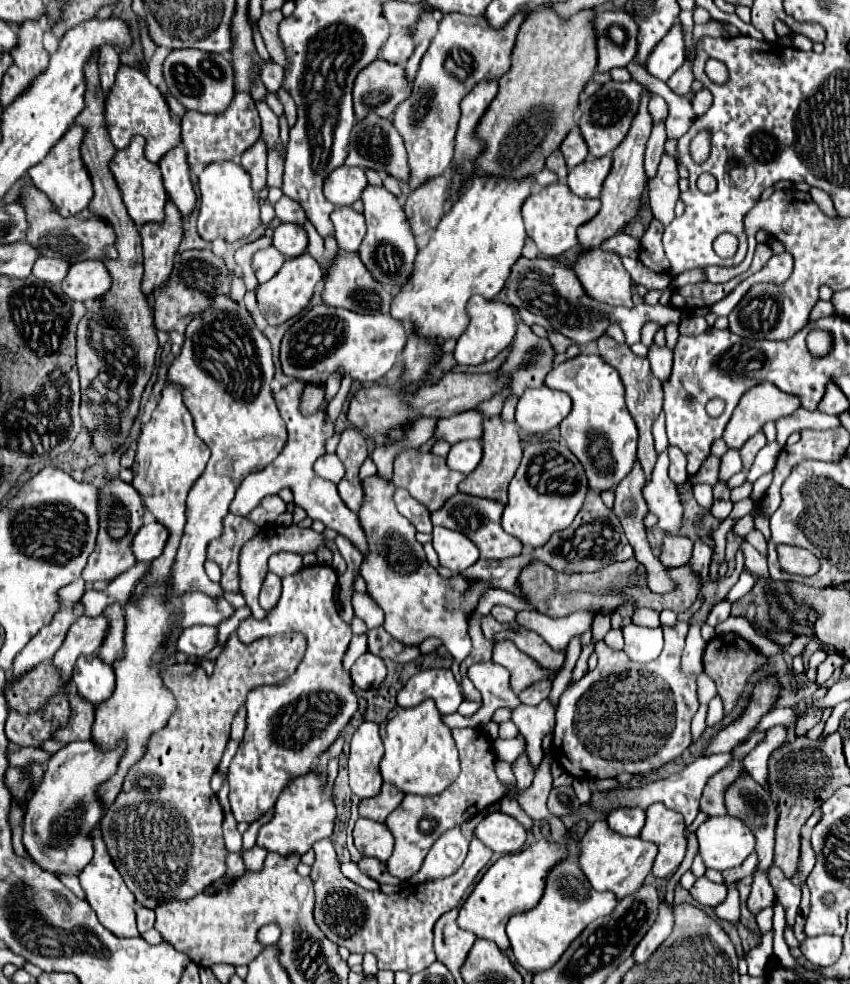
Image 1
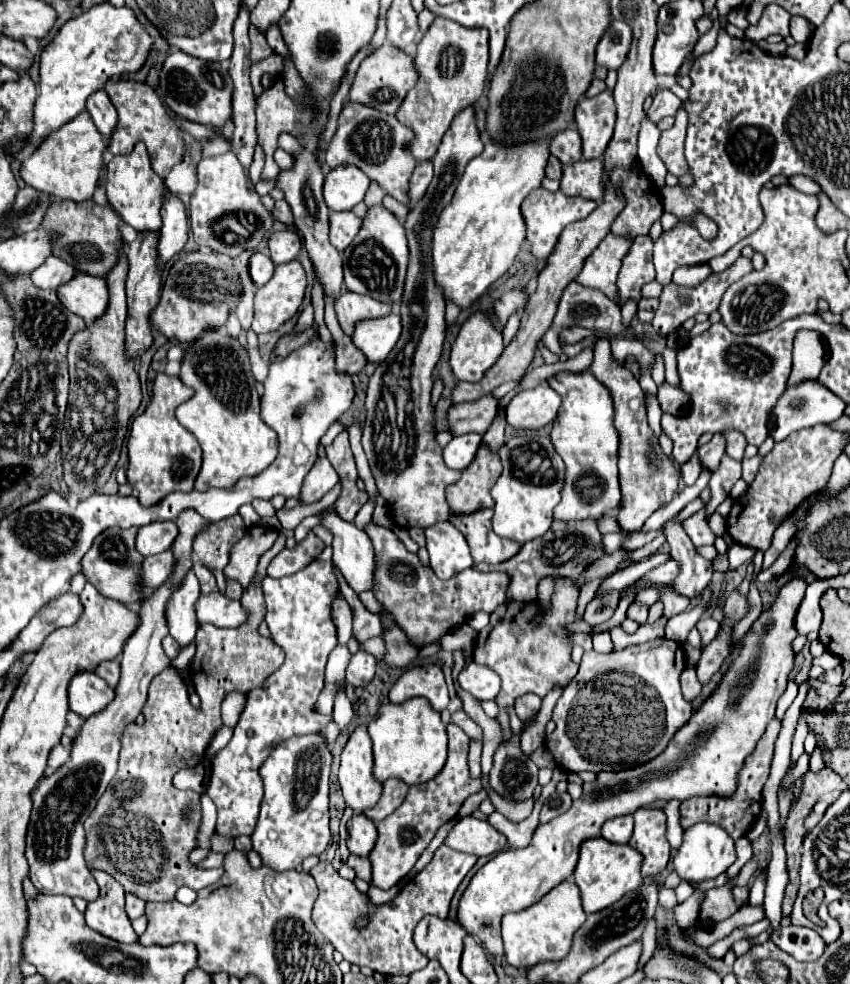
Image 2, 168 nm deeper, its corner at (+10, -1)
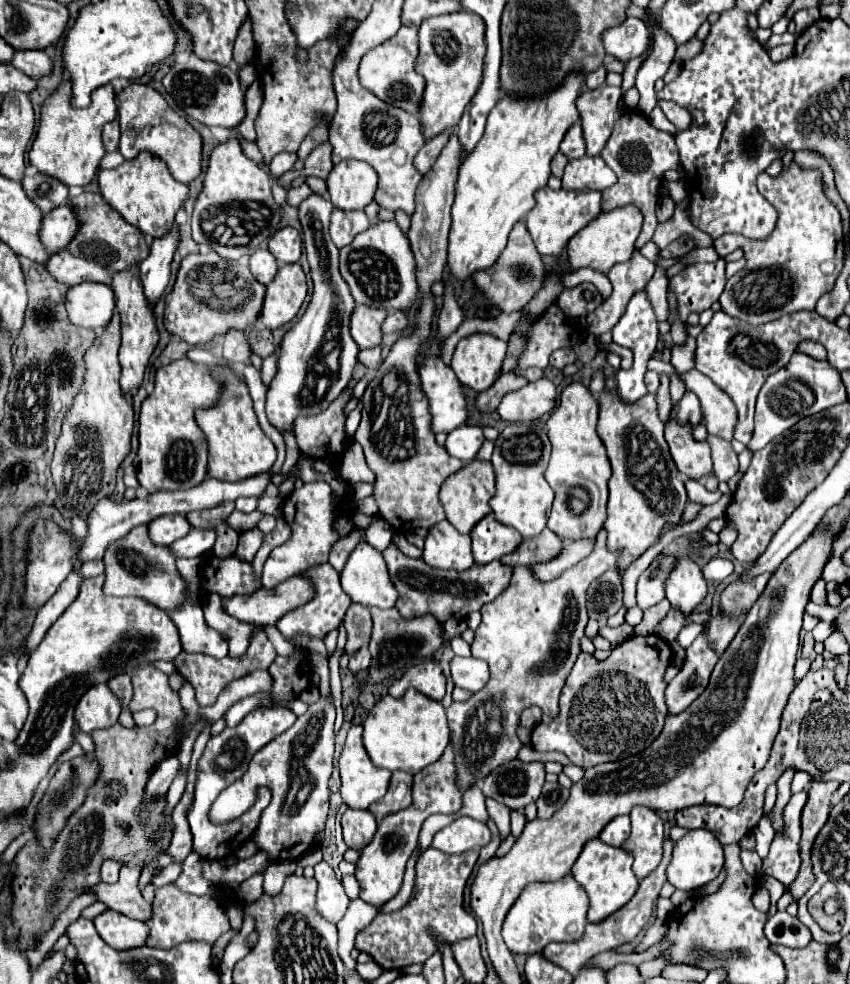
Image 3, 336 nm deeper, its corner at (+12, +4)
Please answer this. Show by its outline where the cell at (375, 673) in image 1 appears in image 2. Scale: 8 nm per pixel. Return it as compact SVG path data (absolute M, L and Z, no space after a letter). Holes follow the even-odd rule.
M360 649L356 655L352 655L348 669L346 669L346 683L354 687L368 685L374 677L376 671L376 657L370 655L368 651Z

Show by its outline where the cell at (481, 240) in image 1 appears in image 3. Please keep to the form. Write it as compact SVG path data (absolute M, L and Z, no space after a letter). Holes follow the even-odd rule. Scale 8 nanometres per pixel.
M570 74L556 92L544 98L518 100L502 96L492 108L482 140L462 160L458 170L448 244L448 270L456 280L464 282L474 272L490 268L502 248L506 248L514 224L524 220L534 208L534 192L546 186L550 160L558 152L566 130L578 120L576 98L582 84L582 74Z

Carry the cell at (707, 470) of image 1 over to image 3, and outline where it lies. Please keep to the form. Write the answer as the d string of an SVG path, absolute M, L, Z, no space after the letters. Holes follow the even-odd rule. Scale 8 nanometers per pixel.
M686 480L686 490L688 490L688 500L690 502L700 503L704 506L717 502L722 496L719 489L710 492L698 480Z

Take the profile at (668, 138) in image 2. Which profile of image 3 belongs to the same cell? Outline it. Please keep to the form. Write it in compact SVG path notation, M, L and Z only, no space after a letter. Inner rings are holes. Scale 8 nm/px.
M632 110L632 112L624 112L614 130L612 136L606 144L606 148L600 154L604 158L604 162L616 172L618 182L602 192L602 212L608 212L608 198L610 198L610 210L614 208L622 208L622 206L636 206L642 214L644 214L644 224L642 224L642 232L636 240L636 246L642 248L654 234L656 226L658 226L658 218L656 218L656 206L660 200L660 182L666 170L670 168L680 168L680 156L678 156L678 148L674 142L674 136L654 128L646 116L642 116L640 112Z

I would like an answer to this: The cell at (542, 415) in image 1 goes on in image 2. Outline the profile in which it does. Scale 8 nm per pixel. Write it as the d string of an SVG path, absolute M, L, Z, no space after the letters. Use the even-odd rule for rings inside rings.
M550 385L520 391L506 407L506 421L514 429L540 429L556 419L560 395Z

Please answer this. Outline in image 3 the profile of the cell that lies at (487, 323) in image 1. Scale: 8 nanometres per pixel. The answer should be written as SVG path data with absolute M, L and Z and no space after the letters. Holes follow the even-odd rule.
M470 334L456 344L452 370L458 380L476 392L486 390L500 374L506 342L490 334Z

